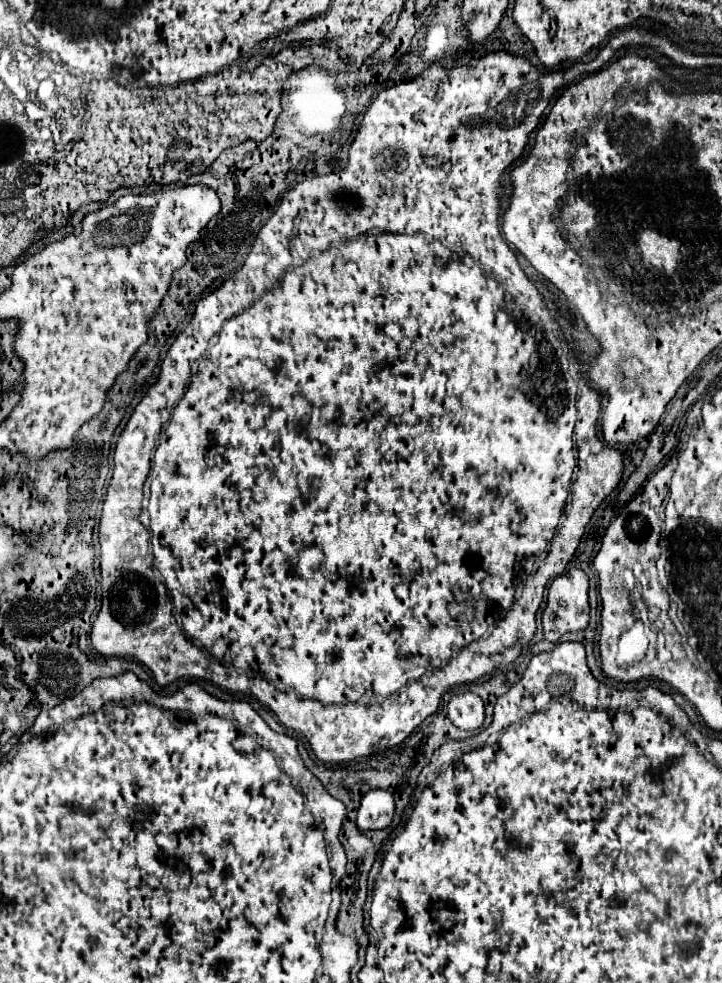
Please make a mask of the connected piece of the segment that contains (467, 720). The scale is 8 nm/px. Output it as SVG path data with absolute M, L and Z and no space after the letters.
M475 692L455 694L449 700L449 720L461 730L477 730L483 724L483 700Z

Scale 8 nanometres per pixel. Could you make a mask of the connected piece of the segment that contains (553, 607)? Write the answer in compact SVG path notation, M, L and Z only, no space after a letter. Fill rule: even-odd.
M571 568L551 582L547 606L543 610L543 636L545 636L545 640L557 644L563 634L587 628L587 624L589 624L587 590L589 590L589 582L587 582L587 576L581 568Z

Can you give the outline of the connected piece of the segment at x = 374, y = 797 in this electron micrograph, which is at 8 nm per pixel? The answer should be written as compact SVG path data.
M369 790L361 798L355 824L361 832L387 828L395 814L395 800L387 790Z

